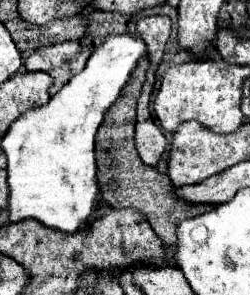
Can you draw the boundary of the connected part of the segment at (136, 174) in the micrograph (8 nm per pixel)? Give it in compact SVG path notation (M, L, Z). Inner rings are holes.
M142 58L138 62L138 70L134 70L134 78L130 78L130 86L122 90L122 98L114 102L114 110L106 114L106 122L98 128L96 138L96 160L98 160L98 186L102 192L102 200L112 208L136 208L140 210L154 232L160 236L164 244L174 246L174 230L182 218L192 218L204 214L214 208L214 204L192 204L180 200L176 196L176 188L166 174L156 172L156 168L144 164L136 152L134 142L134 126L136 126L136 100L140 96L140 88L144 84L144 74L148 70L148 60ZM104 154L108 154L108 164L104 164Z

